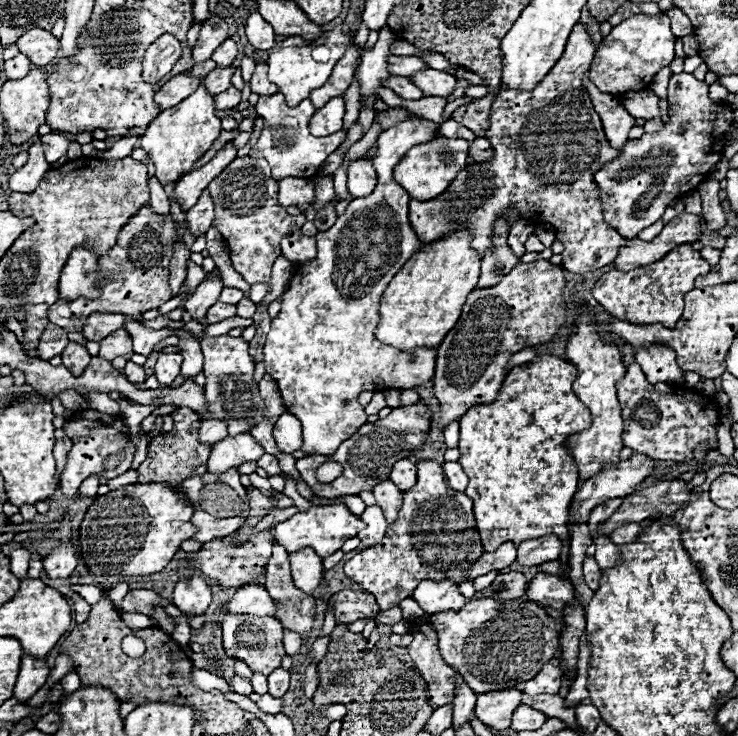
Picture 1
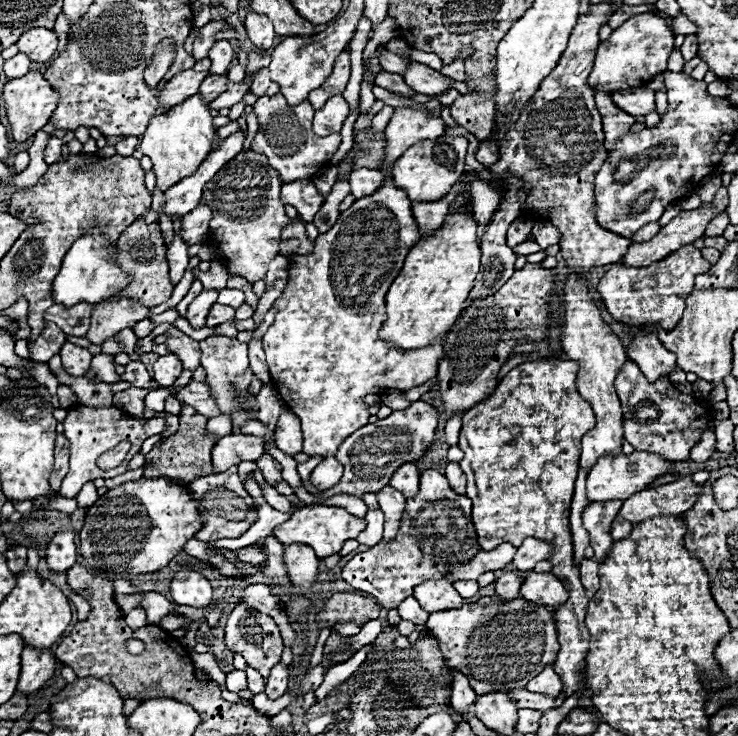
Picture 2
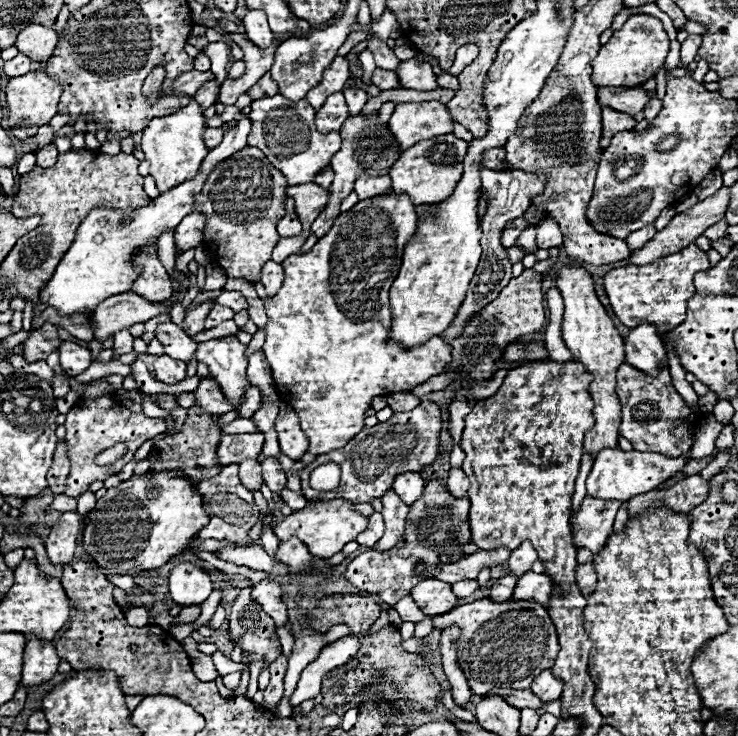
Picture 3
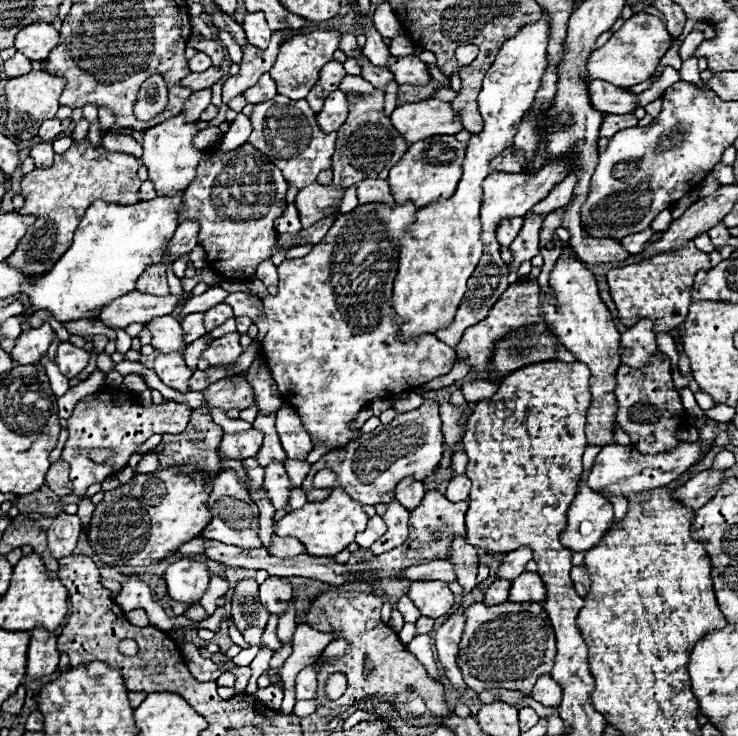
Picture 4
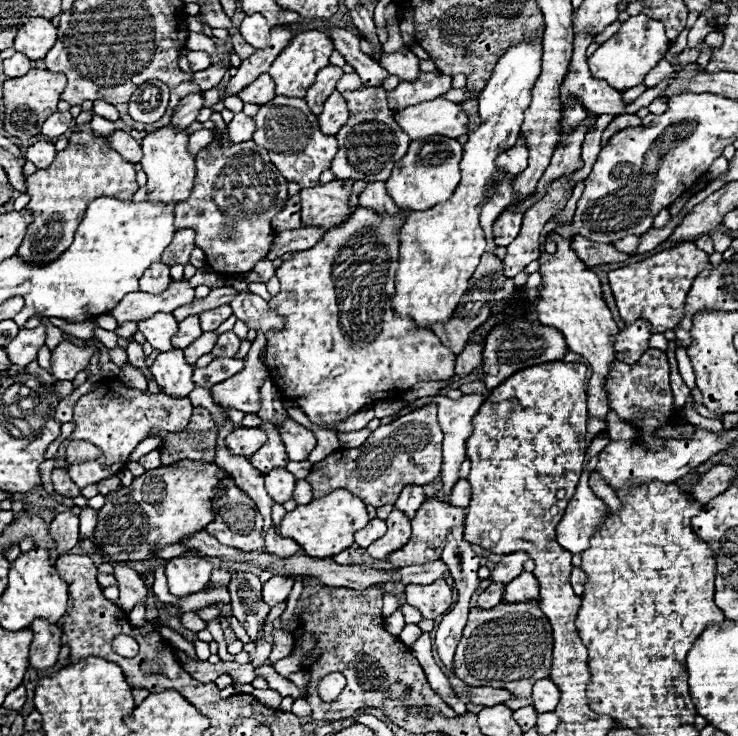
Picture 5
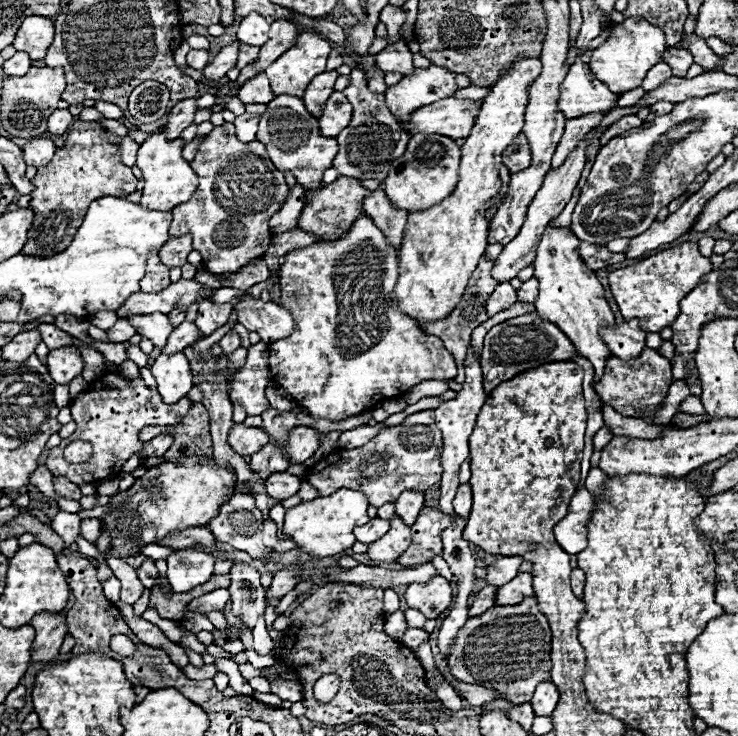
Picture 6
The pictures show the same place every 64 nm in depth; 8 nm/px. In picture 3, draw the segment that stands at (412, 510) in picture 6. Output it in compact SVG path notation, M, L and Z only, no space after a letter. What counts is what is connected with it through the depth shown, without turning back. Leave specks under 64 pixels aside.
M406 472L406 474L400 474L400 476L394 480L392 490L402 498L404 504L412 506L418 498L422 498L422 492L424 492L424 480L422 480L420 474Z

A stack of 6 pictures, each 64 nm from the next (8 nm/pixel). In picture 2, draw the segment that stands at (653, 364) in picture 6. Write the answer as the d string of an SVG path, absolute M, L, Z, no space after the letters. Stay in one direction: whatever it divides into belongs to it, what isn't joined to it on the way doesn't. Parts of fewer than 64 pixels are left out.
M630 360L622 364L622 370L616 376L616 390L624 412L624 440L628 440L634 450L660 454L666 460L688 460L690 448L700 440L712 420L706 402L680 394L666 376L648 382L648 378Z

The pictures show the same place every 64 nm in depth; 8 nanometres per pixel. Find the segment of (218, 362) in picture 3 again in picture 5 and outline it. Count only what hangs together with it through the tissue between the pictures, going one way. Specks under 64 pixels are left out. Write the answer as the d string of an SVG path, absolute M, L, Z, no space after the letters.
M224 332L224 334L220 334L220 338L218 338L212 354L214 354L214 358L216 358L216 356L234 358L234 354L238 352L238 346L240 346L238 336L236 336L234 332Z

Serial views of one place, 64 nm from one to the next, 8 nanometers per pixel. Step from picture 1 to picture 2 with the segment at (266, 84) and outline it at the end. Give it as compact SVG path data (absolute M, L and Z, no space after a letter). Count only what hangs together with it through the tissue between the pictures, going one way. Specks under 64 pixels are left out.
M260 70L260 72L256 74L252 86L250 86L250 92L252 92L254 96L274 96L274 94L278 94L280 90L278 90L278 84L268 78L268 70Z

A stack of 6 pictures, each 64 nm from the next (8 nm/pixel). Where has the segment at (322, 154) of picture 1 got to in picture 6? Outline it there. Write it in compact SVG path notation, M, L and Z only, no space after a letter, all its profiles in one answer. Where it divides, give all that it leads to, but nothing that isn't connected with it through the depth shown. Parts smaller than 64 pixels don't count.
M276 96L266 112L260 118L260 128L256 134L256 140L262 140L268 148L268 154L278 166L278 170L286 172L290 170L298 184L308 188L316 188L318 182L322 182L324 170L332 168L332 162L338 154L338 142L336 138L326 138L318 130L318 120L314 120L306 108L304 102L296 96Z

